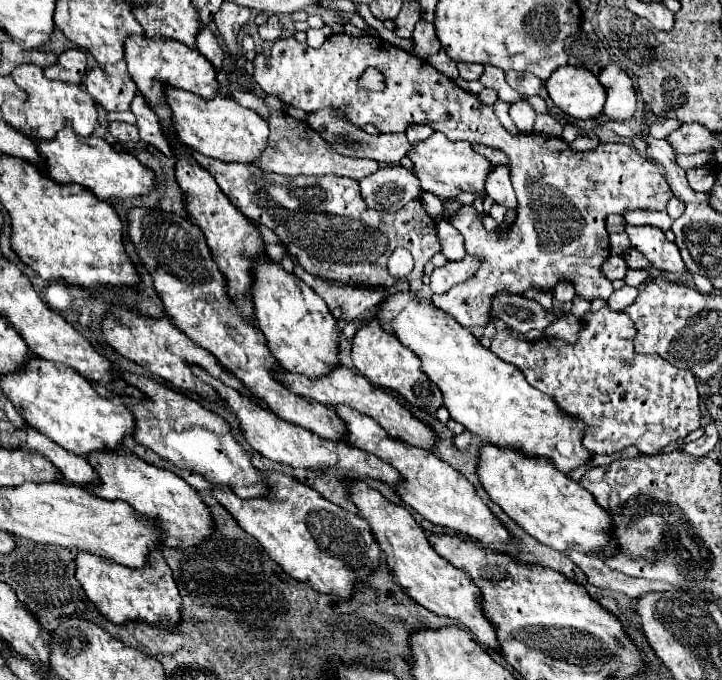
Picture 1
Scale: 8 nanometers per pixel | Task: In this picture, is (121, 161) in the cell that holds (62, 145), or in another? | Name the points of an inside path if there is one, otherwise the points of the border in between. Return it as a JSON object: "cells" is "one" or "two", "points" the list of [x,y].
{"cells":"one","points":[[93,164]]}

